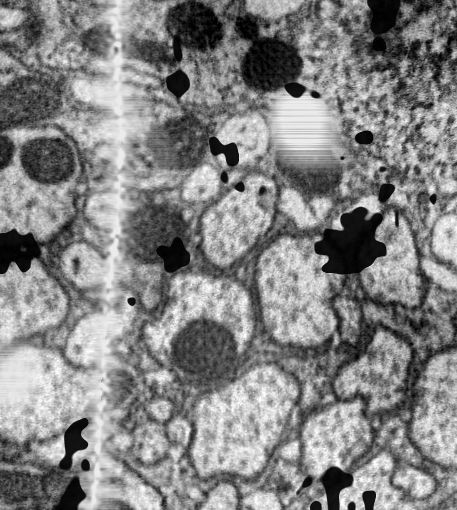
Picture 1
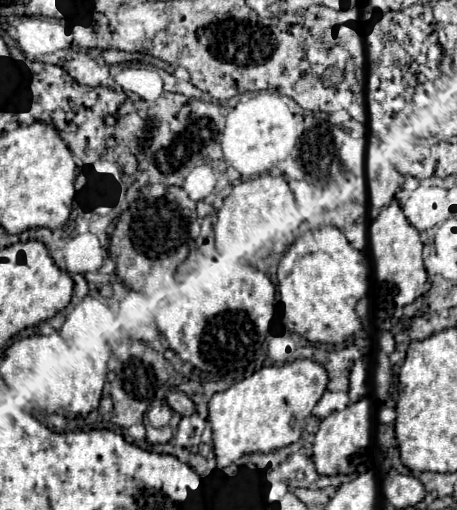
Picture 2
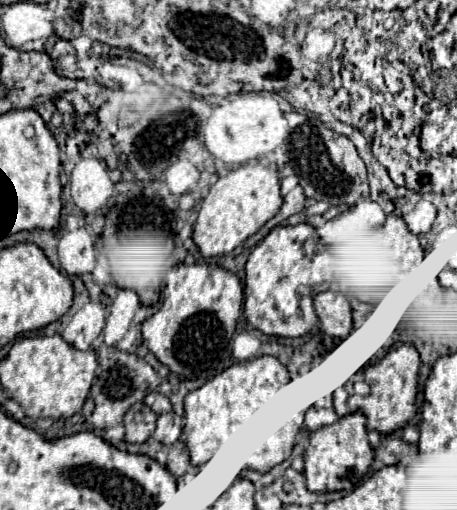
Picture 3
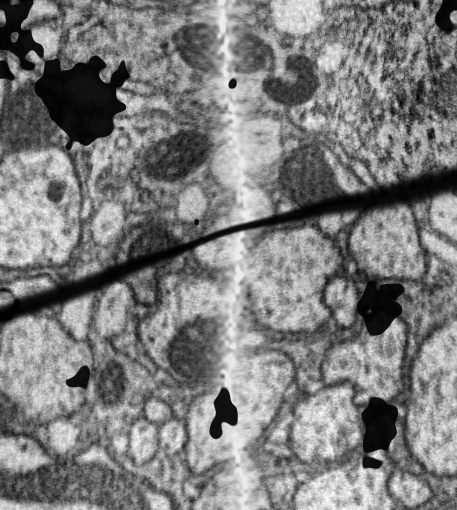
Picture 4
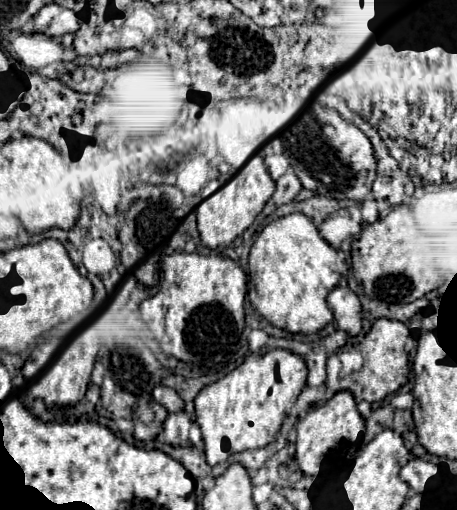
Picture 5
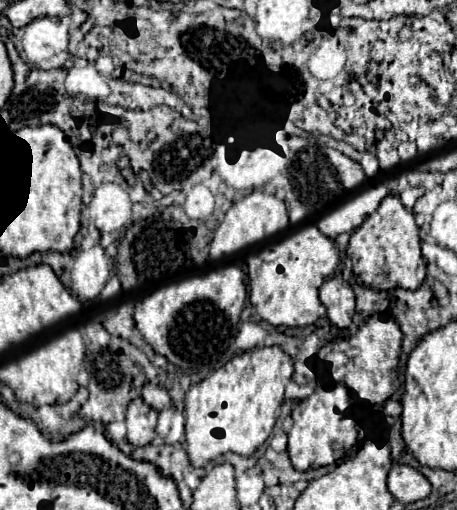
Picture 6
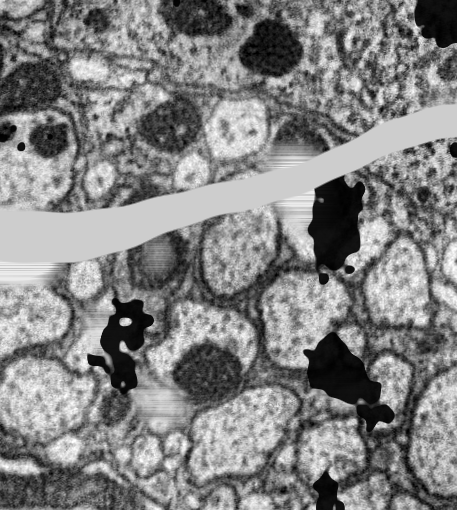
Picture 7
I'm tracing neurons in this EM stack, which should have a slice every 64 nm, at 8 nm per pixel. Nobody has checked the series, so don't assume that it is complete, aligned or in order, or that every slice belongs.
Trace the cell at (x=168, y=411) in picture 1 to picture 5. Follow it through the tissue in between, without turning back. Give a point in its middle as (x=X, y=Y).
(x=171, y=401)

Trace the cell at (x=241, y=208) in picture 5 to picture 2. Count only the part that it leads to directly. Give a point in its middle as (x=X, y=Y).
(x=261, y=214)

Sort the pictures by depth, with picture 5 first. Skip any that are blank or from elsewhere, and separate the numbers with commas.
5, 2, 3, 6, 4, 7, 1

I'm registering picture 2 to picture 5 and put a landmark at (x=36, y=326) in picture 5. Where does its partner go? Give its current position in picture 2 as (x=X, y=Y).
(x=13, y=325)

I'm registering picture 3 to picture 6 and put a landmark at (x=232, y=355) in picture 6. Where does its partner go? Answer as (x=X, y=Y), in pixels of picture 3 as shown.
(x=228, y=365)

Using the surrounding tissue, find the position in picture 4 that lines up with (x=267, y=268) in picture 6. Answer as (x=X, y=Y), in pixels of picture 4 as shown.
(x=270, y=275)

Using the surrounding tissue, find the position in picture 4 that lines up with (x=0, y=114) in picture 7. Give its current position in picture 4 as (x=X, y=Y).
(x=4, y=154)

